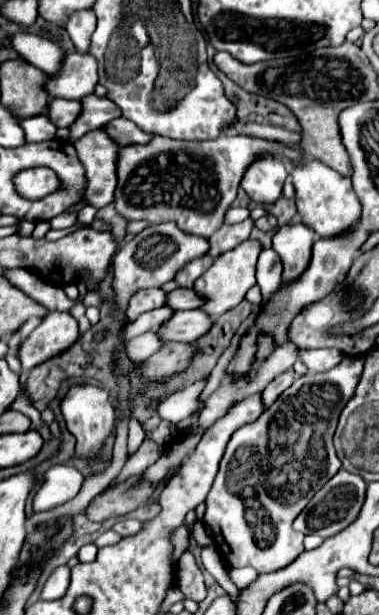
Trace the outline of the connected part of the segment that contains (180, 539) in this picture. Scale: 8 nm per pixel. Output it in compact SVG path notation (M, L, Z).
M186 527L176 529L176 533L174 533L174 545L176 545L176 551L174 551L174 564L176 565L178 557L188 549L188 529Z

